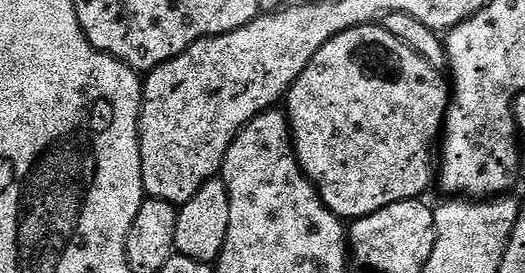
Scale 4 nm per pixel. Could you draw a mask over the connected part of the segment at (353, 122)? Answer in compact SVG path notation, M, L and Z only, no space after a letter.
M382 24L358 25L325 43L317 55L301 71L301 75L293 83L285 98L285 112L287 123L291 131L291 139L295 146L295 157L299 160L299 166L303 168L304 175L313 182L315 190L319 192L320 199L340 219L354 219L373 215L373 211L381 211L381 207L389 207L393 203L413 201L424 196L426 191L437 177L437 165L433 160L433 150L440 140L443 132L443 122L447 119L447 102L449 100L449 81L440 70L429 67L417 51L410 49L405 43L401 43Z

